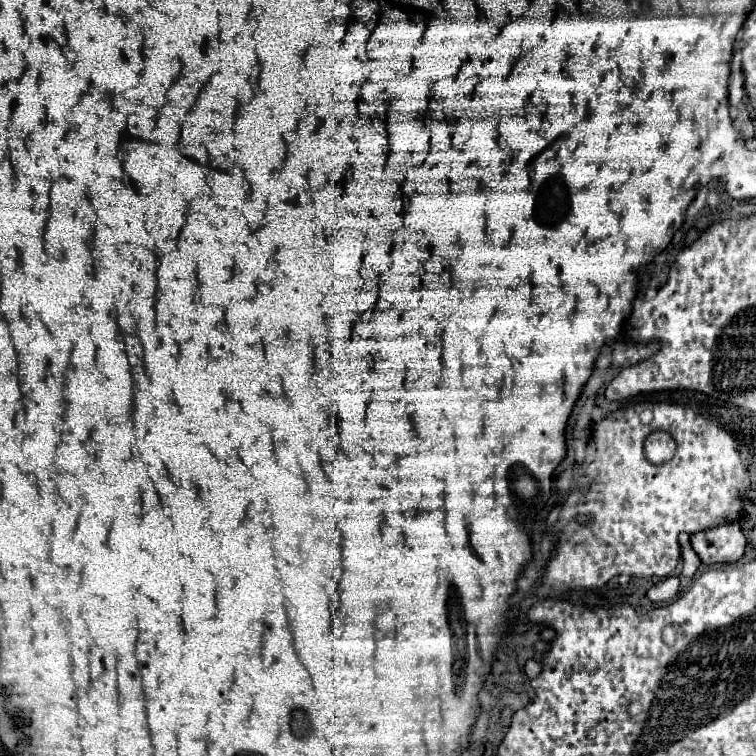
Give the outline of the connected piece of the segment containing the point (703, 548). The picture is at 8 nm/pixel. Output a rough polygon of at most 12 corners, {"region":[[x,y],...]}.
{"region":[[737,521],[691,535],[705,565],[735,563],[745,553]]}

